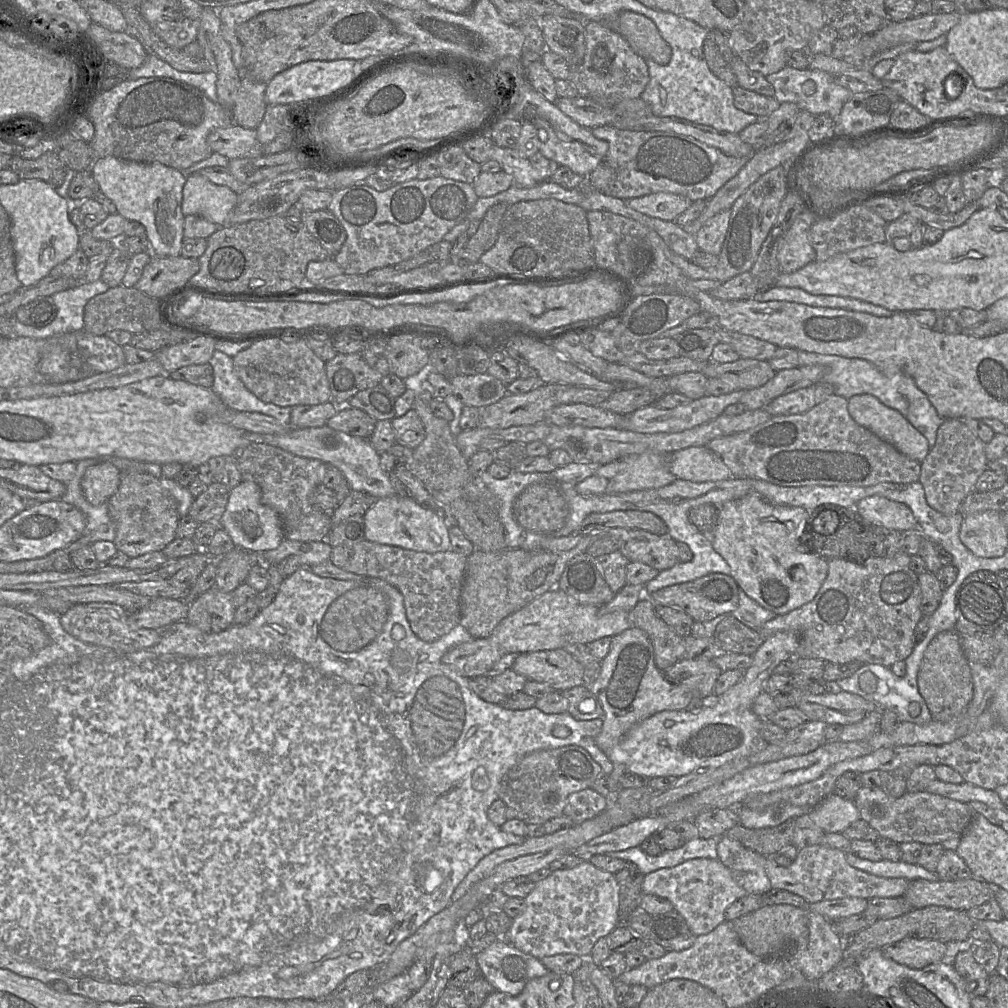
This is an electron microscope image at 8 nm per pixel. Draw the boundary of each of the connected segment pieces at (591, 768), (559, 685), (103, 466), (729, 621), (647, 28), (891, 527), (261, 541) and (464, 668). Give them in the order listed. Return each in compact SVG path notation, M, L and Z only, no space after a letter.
M569 745L557 749L537 750L519 760L503 777L500 796L506 807L517 812L517 818L528 824L541 824L563 814L570 794L592 788L592 785L603 774L601 766L583 748Z
M563 648L520 654L511 669L528 681L550 685L554 691L586 685L584 667Z
M101 460L86 470L81 487L87 501L97 506L109 500L120 481L120 470L109 460Z
M732 614L726 615L716 626L713 638L718 652L731 652L753 656L764 642L756 630L749 628Z
M632 11L601 20L624 37L631 48L642 58L666 65L671 59L671 47L660 35L655 23L646 16Z
M879 495L860 500L855 512L886 531L908 533L917 529L917 520L907 505Z
M242 480L230 491L225 512L220 519L220 527L228 533L236 547L251 552L273 550L285 538L279 515L261 502L259 485L249 480Z
M485 637L452 647L441 661L461 675L472 678L486 675L503 655L495 641Z

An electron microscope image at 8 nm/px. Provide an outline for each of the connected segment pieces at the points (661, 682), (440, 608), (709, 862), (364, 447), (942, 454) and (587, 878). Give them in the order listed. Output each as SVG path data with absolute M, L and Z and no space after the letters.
M630 627L624 632L612 637L611 647L608 655L601 661L601 671L597 679L590 685L591 692L598 698L604 710L603 726L600 733L594 738L596 745L614 763L615 769L610 777L620 784L620 778L629 773L628 769L621 763L619 743L626 734L641 721L662 711L686 710L693 694L685 686L670 683L660 671L654 658L654 649L648 635L639 628Z
M364 539L352 547L351 557L343 568L361 576L382 579L397 588L404 598L406 616L412 631L422 640L432 642L448 633L460 622L460 597L468 557L448 550L437 553L419 552Z
M707 858L687 860L675 867L661 868L644 875L642 892L669 900L696 936L708 934L724 922L726 909L747 895L727 866L719 859Z
M327 425L310 428L290 427L280 434L260 434L246 431L245 438L251 443L266 443L282 448L300 457L320 460L336 467L344 476L351 490L367 493L375 499L395 495L388 473L379 462L379 453L368 439L350 436Z
M945 419L937 431L936 444L921 463L919 481L931 508L946 516L960 512L966 497L974 492L979 477L988 469L986 444L961 419Z
M590 859L570 869L558 869L535 883L534 889L524 898L526 908L513 923L506 940L517 949L538 959L556 954L572 953L589 958L596 941L607 937L619 925L619 887L614 874L597 868Z

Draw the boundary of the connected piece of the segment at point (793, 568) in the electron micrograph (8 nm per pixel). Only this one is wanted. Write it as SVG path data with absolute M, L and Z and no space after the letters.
M752 492L740 499L725 503L718 508L718 511L718 519L714 530L712 532L705 532L703 535L711 541L716 552L719 553L729 564L731 569L730 576L736 581L740 589L742 589L759 605L774 612L776 615L787 614L813 600L827 577L829 561L810 552L803 545L803 533L805 531L807 520L810 516L807 510L802 507L774 505L764 501L756 492Z

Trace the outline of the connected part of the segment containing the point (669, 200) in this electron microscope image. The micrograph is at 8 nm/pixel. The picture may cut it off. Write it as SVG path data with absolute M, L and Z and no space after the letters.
M668 192L634 197L626 200L626 202L638 212L667 221L676 221L676 218L692 203L690 199L684 196Z

